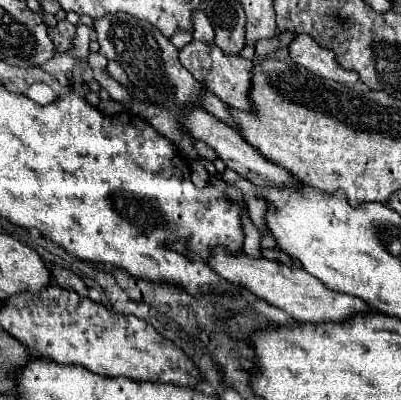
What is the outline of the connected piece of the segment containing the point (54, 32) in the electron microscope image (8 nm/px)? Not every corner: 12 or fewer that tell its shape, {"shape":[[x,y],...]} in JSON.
{"shape":[[67,19],[49,27],[57,53],[69,51],[75,25]]}

